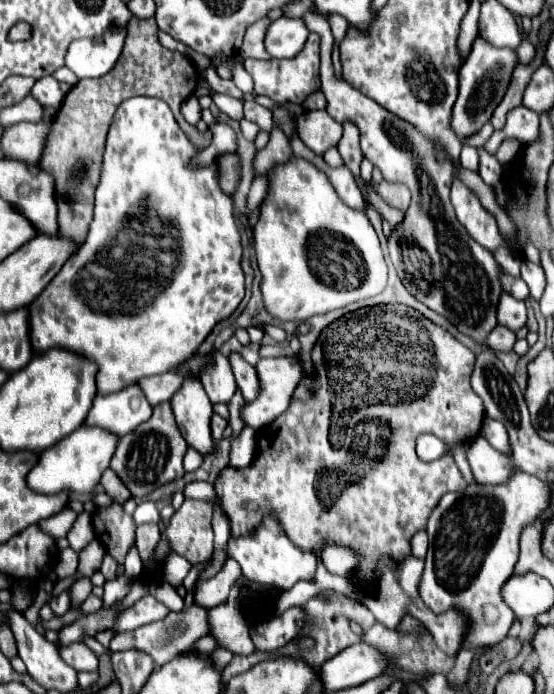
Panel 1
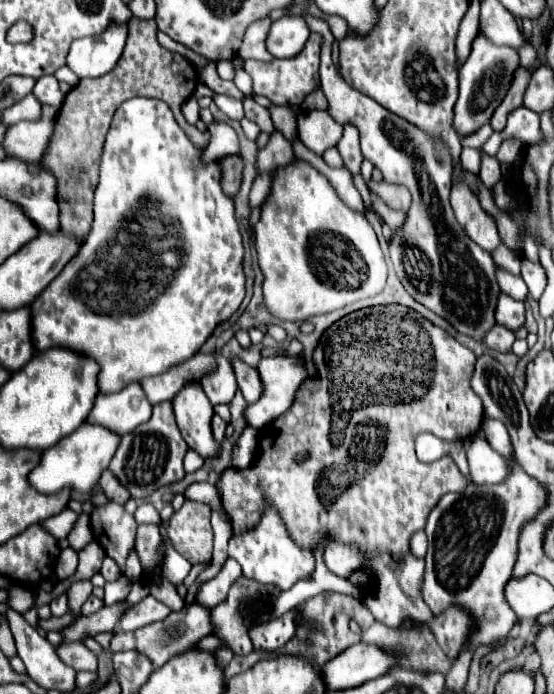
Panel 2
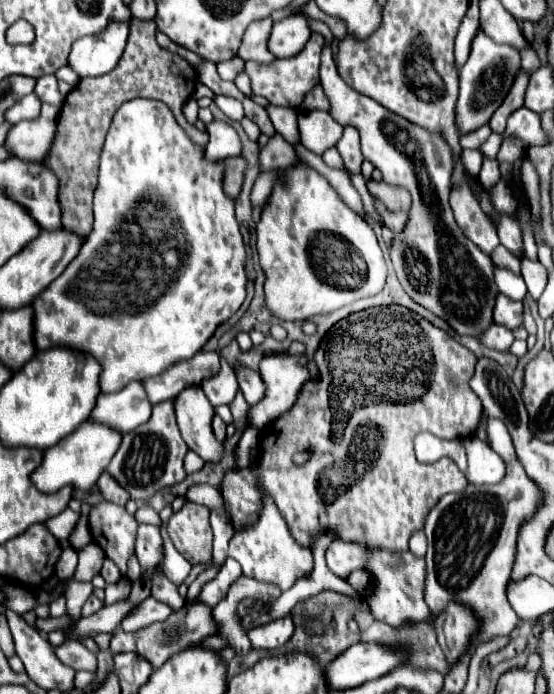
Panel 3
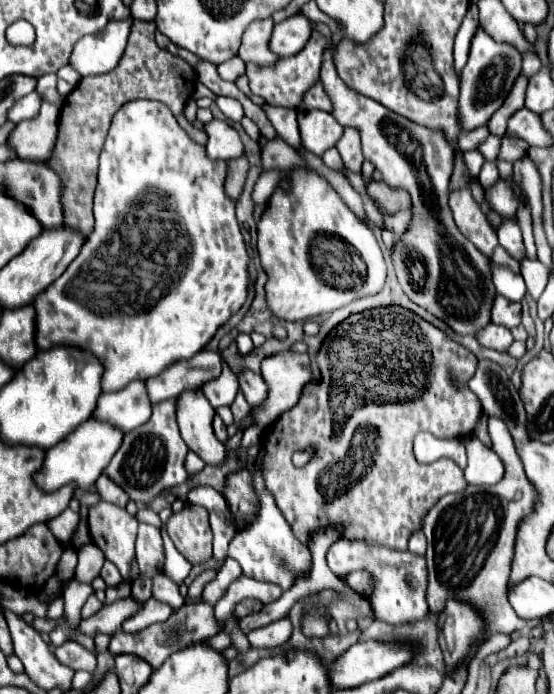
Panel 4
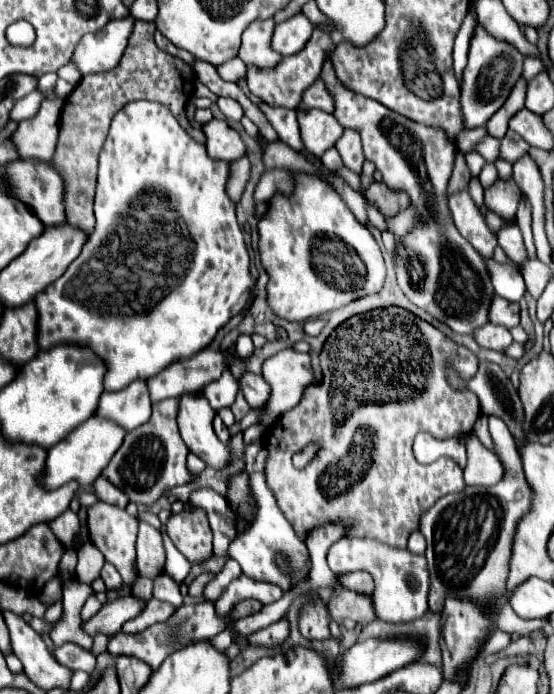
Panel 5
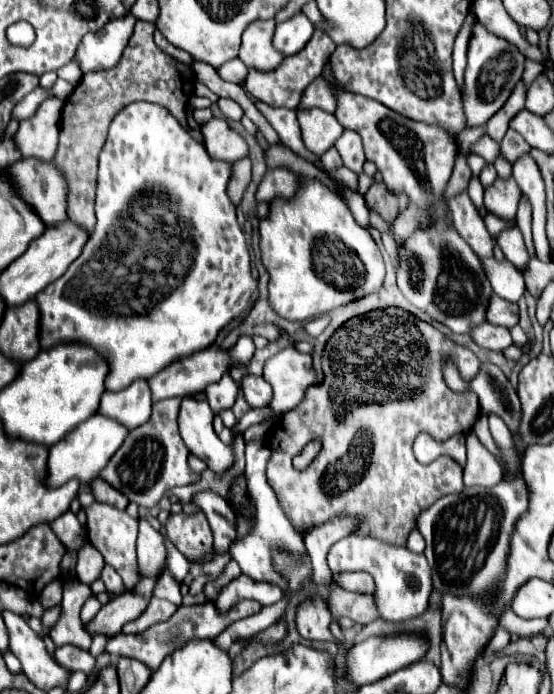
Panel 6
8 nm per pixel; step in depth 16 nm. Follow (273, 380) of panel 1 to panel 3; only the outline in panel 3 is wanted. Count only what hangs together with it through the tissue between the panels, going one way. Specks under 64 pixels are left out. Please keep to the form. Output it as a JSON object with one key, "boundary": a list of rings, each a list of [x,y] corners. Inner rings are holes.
{"boundary":[[[278,354],[278,356],[262,358],[260,376],[262,376],[262,382],[266,384],[266,394],[258,404],[252,404],[246,412],[246,420],[250,422],[250,426],[264,428],[264,426],[272,424],[280,414],[284,414],[296,402],[296,392],[300,390],[300,384],[304,384],[304,380],[310,378],[306,362],[308,360],[306,360],[304,354],[296,354],[296,356]]]}

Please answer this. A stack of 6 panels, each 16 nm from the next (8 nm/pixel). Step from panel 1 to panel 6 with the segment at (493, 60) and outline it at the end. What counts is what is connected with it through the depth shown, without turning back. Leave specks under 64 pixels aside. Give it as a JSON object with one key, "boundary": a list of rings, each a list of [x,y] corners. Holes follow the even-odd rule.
{"boundary":[[[476,24],[472,30],[468,46],[468,64],[464,70],[462,104],[464,104],[466,126],[468,128],[484,126],[488,118],[504,106],[512,88],[522,78],[522,72],[524,72],[524,54],[520,54],[514,44],[496,38],[482,24]]]}

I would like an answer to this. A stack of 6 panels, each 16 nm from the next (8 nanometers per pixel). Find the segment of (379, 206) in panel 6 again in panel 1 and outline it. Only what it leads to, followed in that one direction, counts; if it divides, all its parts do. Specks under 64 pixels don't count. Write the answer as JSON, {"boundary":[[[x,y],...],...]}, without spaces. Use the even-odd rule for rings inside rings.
{"boundary":[[[382,180],[380,184],[372,182],[372,186],[374,186],[374,190],[380,194],[380,198],[388,206],[398,208],[398,210],[408,208],[408,204],[410,204],[410,190],[408,190],[406,184],[392,184],[392,182],[384,182]]]}

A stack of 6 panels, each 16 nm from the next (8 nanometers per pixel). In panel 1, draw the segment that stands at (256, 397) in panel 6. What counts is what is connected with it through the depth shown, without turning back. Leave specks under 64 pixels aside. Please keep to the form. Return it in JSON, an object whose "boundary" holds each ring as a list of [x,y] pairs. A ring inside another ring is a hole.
{"boundary":[[[232,352],[228,356],[228,360],[230,360],[230,368],[234,372],[236,384],[244,394],[244,400],[254,400],[256,392],[258,392],[258,376],[256,376],[254,366],[250,366],[238,352]]]}

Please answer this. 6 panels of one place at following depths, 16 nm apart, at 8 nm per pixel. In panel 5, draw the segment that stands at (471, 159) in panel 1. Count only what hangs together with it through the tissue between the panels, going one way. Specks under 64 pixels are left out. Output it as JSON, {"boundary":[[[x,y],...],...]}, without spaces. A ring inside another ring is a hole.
{"boundary":[[[472,150],[466,152],[464,158],[466,158],[466,164],[468,164],[468,168],[470,168],[470,174],[472,174],[472,176],[478,176],[480,170],[482,170],[482,166],[484,166],[484,158],[482,158],[478,152],[472,152]]]}

